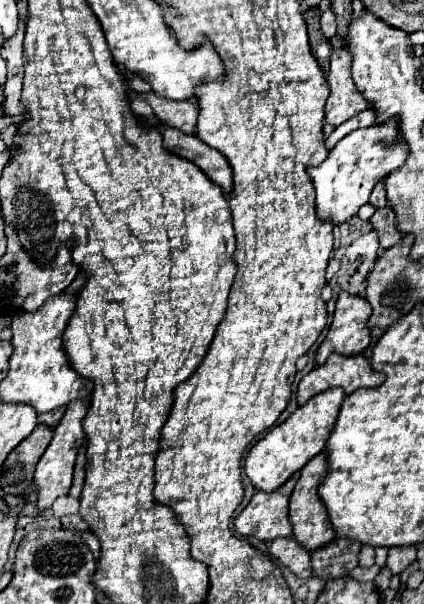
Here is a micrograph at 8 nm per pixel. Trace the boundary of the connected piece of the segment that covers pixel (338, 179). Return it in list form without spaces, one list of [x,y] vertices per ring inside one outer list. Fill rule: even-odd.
[[[398,117],[356,129],[350,135],[342,137],[322,165],[308,169],[308,175],[316,189],[316,211],[320,213],[320,219],[330,219],[334,225],[348,221],[364,203],[368,203],[372,187],[388,173],[406,163],[408,153],[408,145],[400,137]]]

